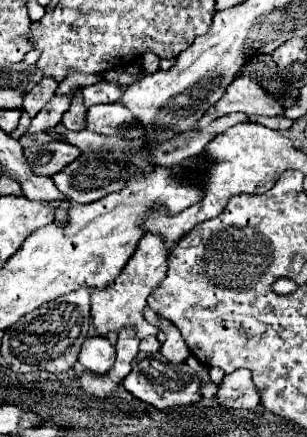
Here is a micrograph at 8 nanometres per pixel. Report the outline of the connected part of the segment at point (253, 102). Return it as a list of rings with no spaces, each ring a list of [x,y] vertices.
[[[238,76],[230,82],[224,96],[204,112],[198,128],[204,128],[204,124],[210,124],[218,116],[230,112],[246,112],[250,116],[276,116],[284,114],[284,108],[280,108],[278,102],[272,102],[272,98],[268,98],[268,94],[264,94],[264,90],[260,90],[260,86],[256,86],[252,80]]]

